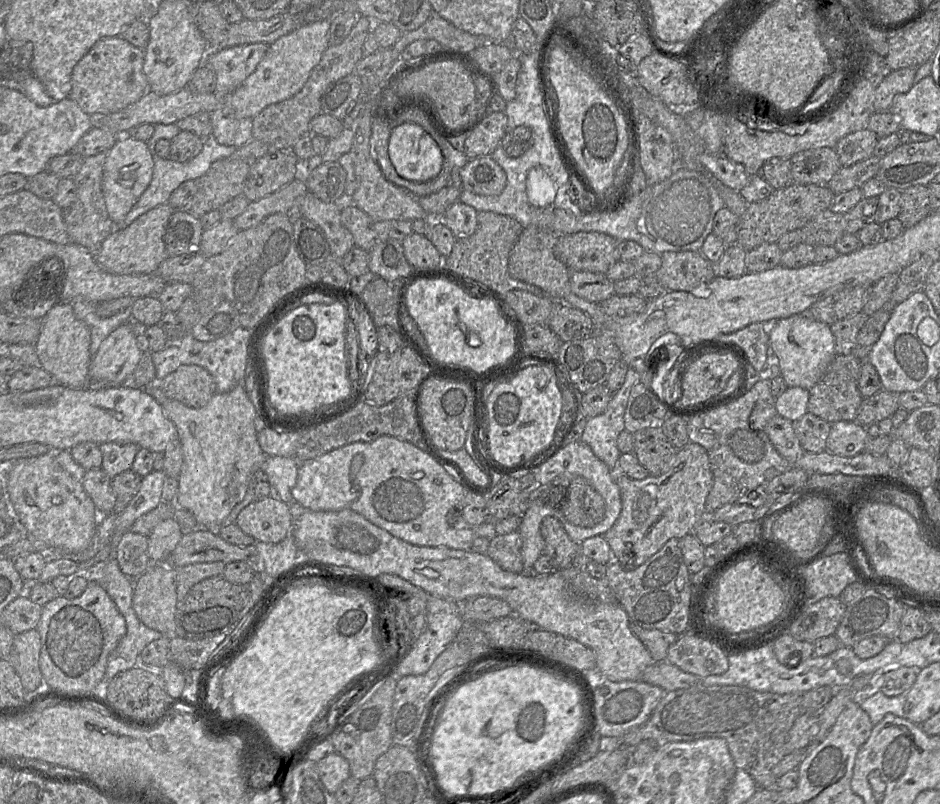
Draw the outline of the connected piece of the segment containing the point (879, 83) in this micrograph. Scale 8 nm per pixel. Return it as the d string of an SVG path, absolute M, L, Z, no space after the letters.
M917 68L887 70L876 81L874 112L888 111L896 95L908 92L914 85L916 70Z

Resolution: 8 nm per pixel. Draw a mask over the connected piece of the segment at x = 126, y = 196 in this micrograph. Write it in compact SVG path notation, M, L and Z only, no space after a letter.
M120 135L108 151L102 176L105 204L113 223L121 222L148 187L153 175L154 161L147 141Z

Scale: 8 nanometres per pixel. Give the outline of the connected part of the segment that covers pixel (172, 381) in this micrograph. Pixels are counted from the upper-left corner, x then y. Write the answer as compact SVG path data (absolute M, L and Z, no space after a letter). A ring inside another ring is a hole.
M182 365L157 381L167 397L195 409L206 406L217 393L212 375L197 365Z

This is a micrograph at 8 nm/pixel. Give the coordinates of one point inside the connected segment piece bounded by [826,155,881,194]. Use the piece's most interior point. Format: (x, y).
(846, 178)

